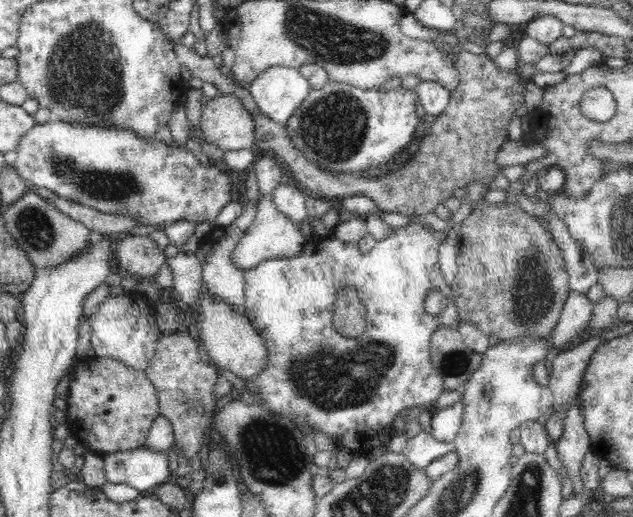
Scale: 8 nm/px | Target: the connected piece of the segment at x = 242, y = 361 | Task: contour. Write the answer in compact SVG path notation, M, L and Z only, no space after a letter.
M201 293L199 311L203 313L197 319L197 329L215 365L221 365L223 370L230 371L242 380L257 376L266 367L268 356L265 341L257 334L246 313L239 313L235 306L231 307L221 298L211 298L205 293Z

